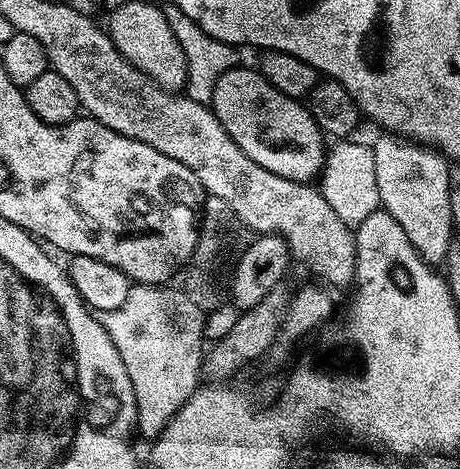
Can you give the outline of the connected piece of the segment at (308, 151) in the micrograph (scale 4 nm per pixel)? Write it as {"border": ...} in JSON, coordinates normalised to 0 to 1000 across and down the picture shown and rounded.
{"border":[[[517,139],[485,156],[485,164],[476,164],[476,181],[467,181],[459,226],[472,243],[472,256],[480,260],[485,275],[493,275],[511,309],[520,309],[520,318],[528,318],[528,326],[537,326],[546,343],[572,352],[572,360],[643,390],[672,390],[696,375],[711,328],[711,296],[698,269],[680,256],[661,217],[607,198],[607,190],[591,186],[567,162],[565,149],[550,145],[548,151],[541,143]]]}

